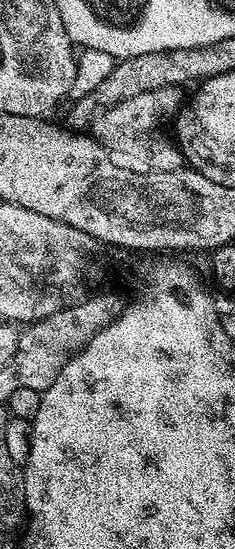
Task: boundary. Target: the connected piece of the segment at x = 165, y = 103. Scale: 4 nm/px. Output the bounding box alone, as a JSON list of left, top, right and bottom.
[95,86,185,174]

